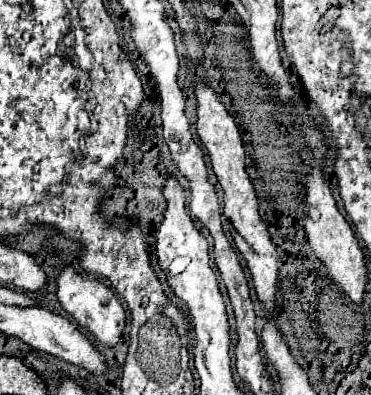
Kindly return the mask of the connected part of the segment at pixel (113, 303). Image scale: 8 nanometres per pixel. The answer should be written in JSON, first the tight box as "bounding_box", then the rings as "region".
{"bounding_box":[58,268,126,348],"region":[[[64,268],[58,276],[58,300],[64,306],[64,310],[76,320],[80,330],[92,336],[96,344],[114,348],[120,344],[124,326],[126,326],[126,314],[120,304],[120,300],[114,296],[114,292],[102,284],[96,278],[82,278],[80,274],[74,272],[74,268]]]}

